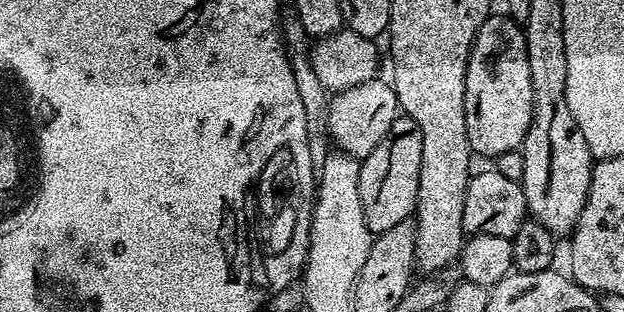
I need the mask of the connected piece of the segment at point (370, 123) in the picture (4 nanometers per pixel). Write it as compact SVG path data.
M386 80L366 81L357 87L334 94L330 98L331 106L327 109L327 129L335 136L340 150L347 156L362 159L385 139L385 131L393 127L393 119L400 116L399 100L394 88Z

